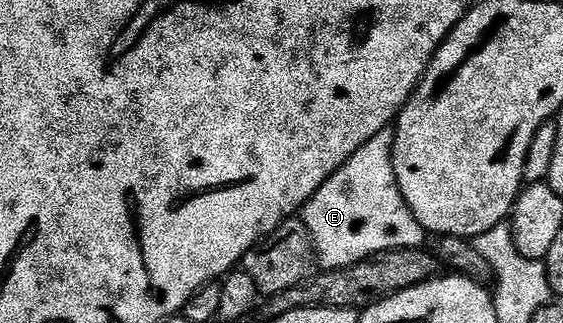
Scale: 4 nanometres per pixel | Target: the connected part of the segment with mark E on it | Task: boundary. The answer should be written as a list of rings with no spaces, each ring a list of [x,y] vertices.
[[[394,129],[380,131],[344,167],[337,169],[320,188],[310,196],[310,200],[300,210],[300,220],[306,224],[314,240],[314,252],[318,254],[318,264],[323,270],[346,269],[378,253],[393,249],[421,249],[427,243],[428,234],[422,224],[412,215],[400,187],[396,183],[394,170]]]

